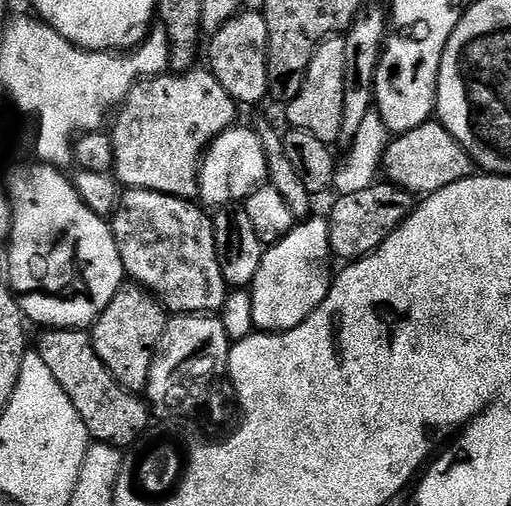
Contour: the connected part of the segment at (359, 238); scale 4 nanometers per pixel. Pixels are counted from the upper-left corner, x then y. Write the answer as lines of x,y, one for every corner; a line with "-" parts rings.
373,183
365,187
365,191
353,191
336,196
335,206
329,216
329,239
331,252
336,258
344,257
344,262
350,263
361,257
368,257
393,235
397,227
413,212
417,201
404,189
399,189
390,183

